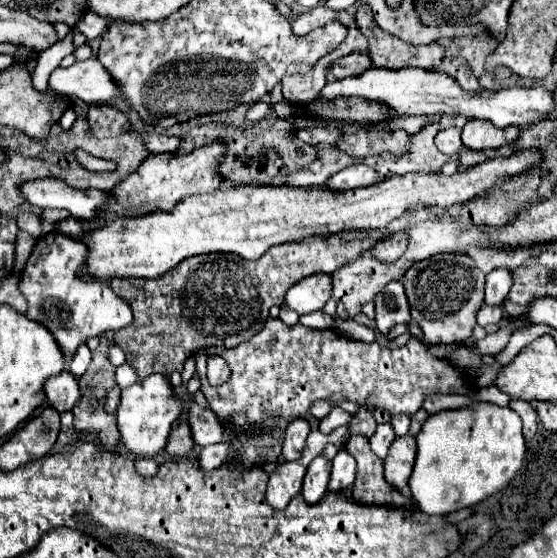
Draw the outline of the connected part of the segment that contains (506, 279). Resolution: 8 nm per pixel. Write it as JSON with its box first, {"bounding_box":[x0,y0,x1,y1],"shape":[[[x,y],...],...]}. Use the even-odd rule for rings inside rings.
{"bounding_box":[485,267,513,305],"shape":[[[505,267],[493,269],[487,275],[487,285],[485,285],[485,305],[501,305],[505,295],[509,293],[509,287],[513,285],[511,271]]]}

